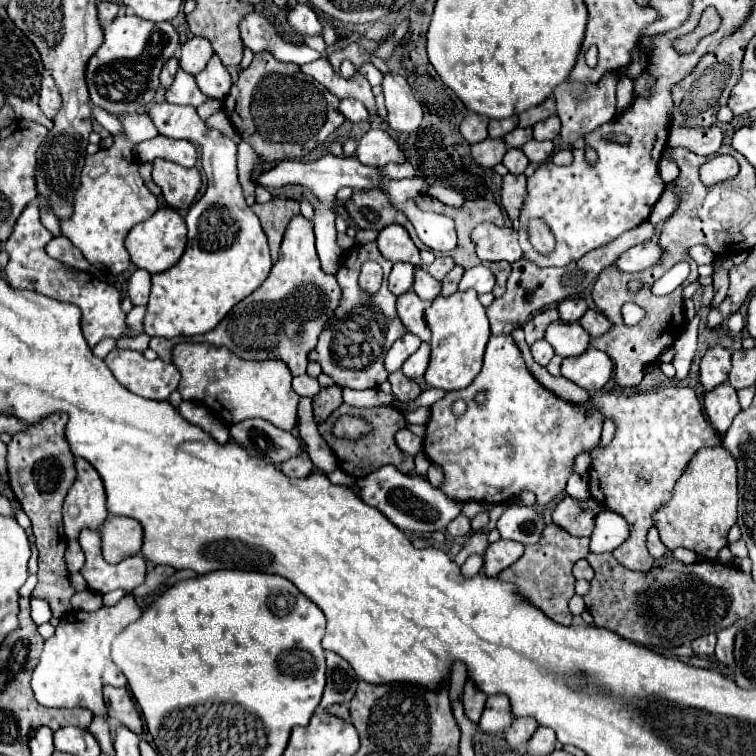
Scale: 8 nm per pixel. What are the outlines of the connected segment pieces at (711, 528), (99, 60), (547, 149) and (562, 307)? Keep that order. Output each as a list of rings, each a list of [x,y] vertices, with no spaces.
[[[722,445],[716,449],[700,449],[676,481],[670,501],[656,509],[652,517],[654,527],[660,533],[660,541],[670,551],[684,547],[704,555],[706,559],[716,559],[718,551],[726,545],[730,527],[736,523],[736,501],[736,461],[728,457],[728,451]]]
[[[118,15],[104,27],[104,43],[92,55],[86,69],[90,99],[110,115],[132,115],[148,107],[160,87],[162,65],[180,45],[180,35],[170,23],[152,23],[136,15]]]
[[[528,141],[524,147],[522,147],[522,151],[524,151],[524,155],[528,157],[528,161],[532,163],[532,165],[540,165],[540,163],[544,163],[544,161],[548,161],[550,157],[552,157],[552,151],[554,151],[554,145],[552,145],[552,141]]]
[[[568,299],[558,305],[558,311],[562,321],[572,323],[572,321],[578,321],[588,311],[588,303],[584,299]]]

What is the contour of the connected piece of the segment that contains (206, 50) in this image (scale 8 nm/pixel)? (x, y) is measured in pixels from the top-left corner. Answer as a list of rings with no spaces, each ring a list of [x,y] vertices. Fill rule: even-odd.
[[[190,37],[182,45],[180,67],[186,73],[190,73],[190,75],[198,75],[204,69],[204,65],[210,61],[212,55],[214,55],[214,49],[212,49],[208,39],[204,39],[204,37]]]

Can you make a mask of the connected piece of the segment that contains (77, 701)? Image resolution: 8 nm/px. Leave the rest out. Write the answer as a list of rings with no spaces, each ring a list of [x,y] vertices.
[[[124,595],[116,605],[98,611],[70,611],[66,613],[54,635],[44,641],[44,651],[38,667],[32,673],[32,689],[36,701],[44,707],[84,707],[96,717],[106,717],[102,697],[104,685],[126,685],[124,673],[112,663],[110,643],[132,621],[142,615],[132,595]]]

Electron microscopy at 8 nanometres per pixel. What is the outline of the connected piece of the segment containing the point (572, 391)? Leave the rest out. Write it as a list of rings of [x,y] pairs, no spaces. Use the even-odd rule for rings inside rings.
[[[514,329],[514,331],[512,331],[512,337],[514,337],[516,345],[520,347],[528,371],[530,371],[546,389],[552,389],[552,393],[556,393],[558,397],[562,397],[562,399],[566,399],[566,401],[570,401],[570,403],[584,403],[584,399],[590,397],[582,387],[576,387],[576,385],[574,385],[572,381],[568,381],[566,377],[552,377],[544,367],[540,367],[532,357],[530,346],[526,345],[526,341],[524,341],[524,331],[522,331],[522,329]]]

